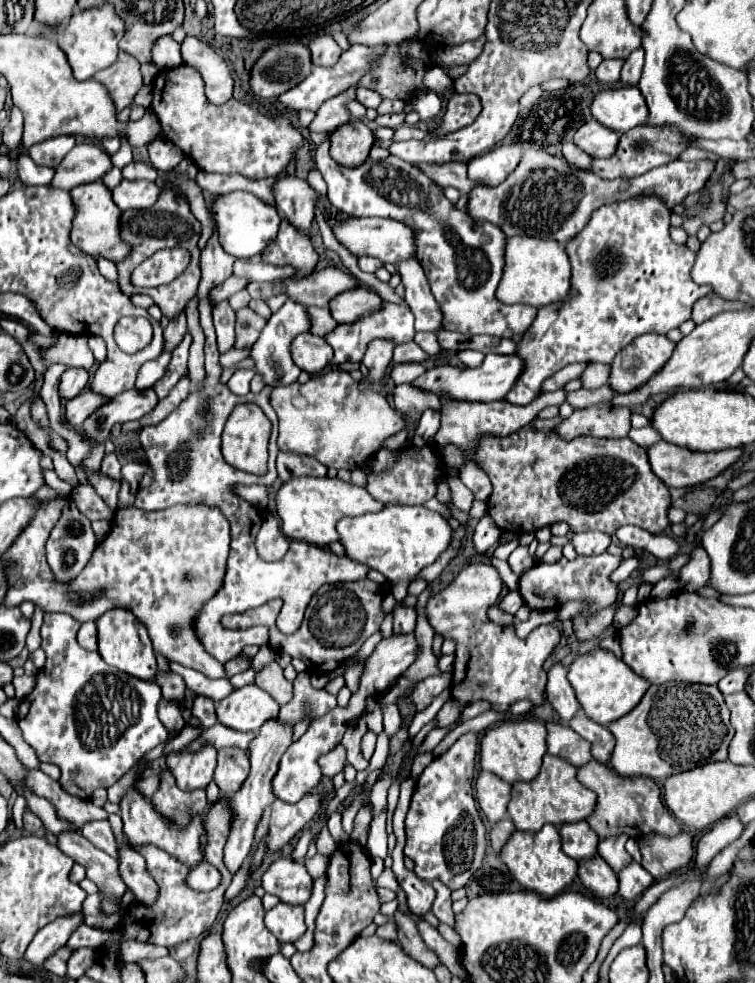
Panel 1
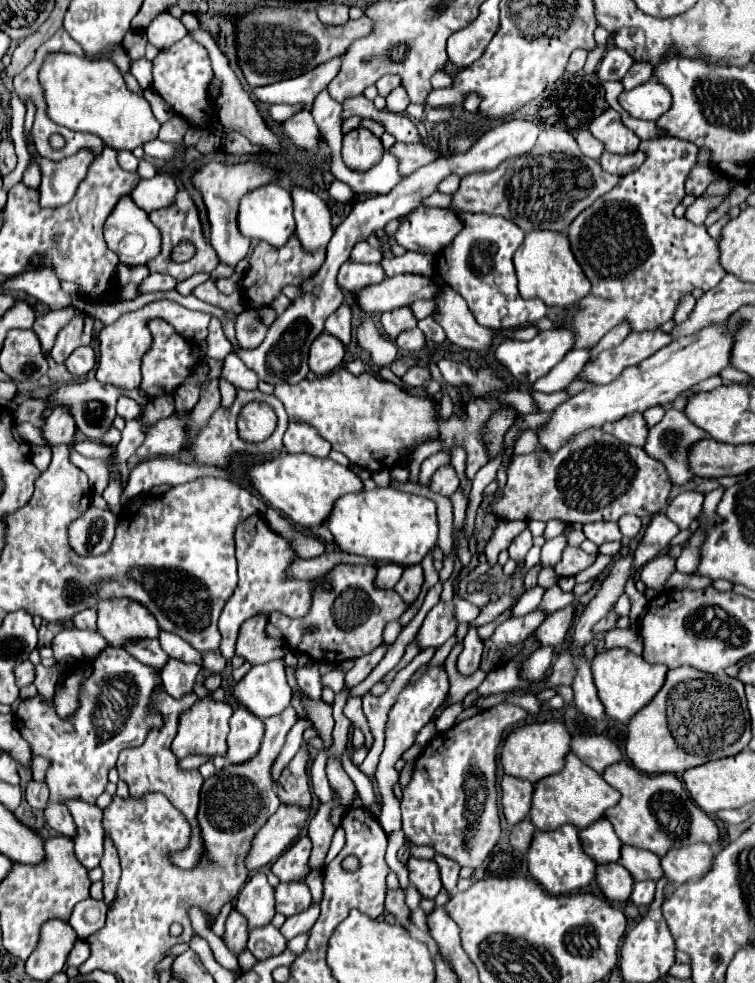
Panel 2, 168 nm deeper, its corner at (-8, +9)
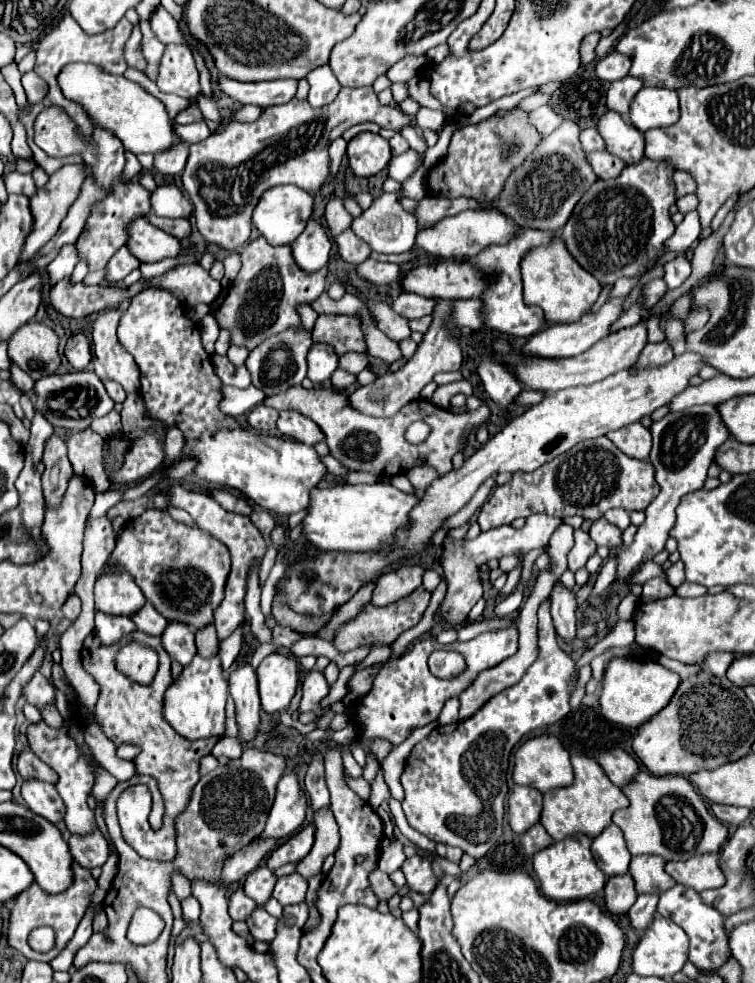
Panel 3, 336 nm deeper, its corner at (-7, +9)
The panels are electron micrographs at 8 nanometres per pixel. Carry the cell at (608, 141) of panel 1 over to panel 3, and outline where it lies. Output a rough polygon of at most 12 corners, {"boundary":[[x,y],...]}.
{"boundary":[[617,112],[597,130],[607,150],[625,164],[643,156],[643,134]]}

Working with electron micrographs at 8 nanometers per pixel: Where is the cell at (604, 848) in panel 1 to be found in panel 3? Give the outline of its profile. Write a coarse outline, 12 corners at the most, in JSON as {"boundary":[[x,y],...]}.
{"boundary":[[633,856],[629,874],[635,890],[659,894],[675,880],[663,872],[665,860]]}

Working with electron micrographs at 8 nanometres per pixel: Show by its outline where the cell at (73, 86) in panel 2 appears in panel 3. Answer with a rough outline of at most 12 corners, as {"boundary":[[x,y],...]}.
{"boundary":[[73,62],[59,72],[79,104],[133,154],[175,142],[163,102],[125,76]]}

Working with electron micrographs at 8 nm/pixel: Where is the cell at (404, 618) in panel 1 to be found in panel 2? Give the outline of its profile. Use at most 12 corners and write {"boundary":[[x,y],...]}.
{"boundary":[[422,566],[404,568],[394,588],[406,604],[418,598],[424,572]]}

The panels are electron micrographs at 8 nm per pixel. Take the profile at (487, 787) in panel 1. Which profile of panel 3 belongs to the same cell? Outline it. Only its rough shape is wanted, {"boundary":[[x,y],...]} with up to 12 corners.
{"boundary":[[515,784],[507,820],[515,834],[539,822],[543,798],[533,786]]}

